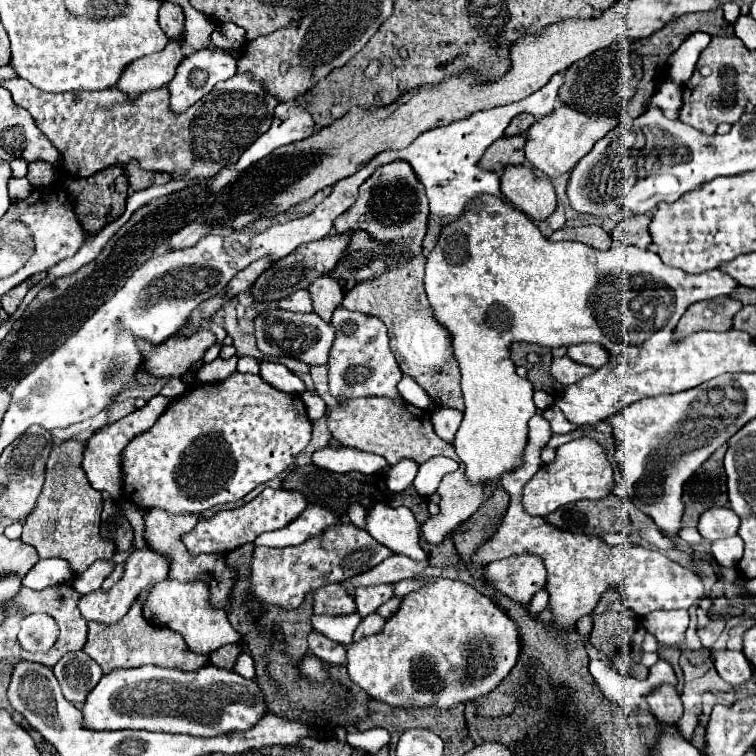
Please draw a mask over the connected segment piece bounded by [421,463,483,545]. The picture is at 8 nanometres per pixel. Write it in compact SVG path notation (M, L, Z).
M459 463L459 469L455 473L447 473L437 489L437 493L441 495L441 513L435 517L429 517L427 523L421 525L423 537L429 543L441 543L443 537L457 529L459 523L463 523L465 519L469 519L479 505L483 503L483 489L481 487L469 487L465 483L465 475L463 475L465 467L463 463Z

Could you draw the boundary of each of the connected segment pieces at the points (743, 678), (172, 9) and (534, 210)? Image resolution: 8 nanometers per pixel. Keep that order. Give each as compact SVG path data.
M725 649L719 653L711 653L711 659L713 659L713 667L721 675L721 679L727 681L731 687L741 687L741 685L753 681L755 669L741 651Z
M163 1L159 11L159 25L165 31L165 35L175 41L181 39L185 33L185 15L183 9L171 1Z
M507 165L501 175L501 191L517 209L537 221L547 219L557 207L553 183L537 177L531 167Z

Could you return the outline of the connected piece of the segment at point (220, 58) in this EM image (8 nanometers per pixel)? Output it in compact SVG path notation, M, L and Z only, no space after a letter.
M199 49L187 55L169 83L173 111L185 111L213 89L215 83L235 75L237 59L221 49Z

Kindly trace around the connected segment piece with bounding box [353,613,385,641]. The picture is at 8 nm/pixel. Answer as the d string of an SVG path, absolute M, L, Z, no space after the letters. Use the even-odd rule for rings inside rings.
M371 613L369 617L361 619L361 623L359 623L357 631L355 631L353 641L359 641L359 639L363 639L363 637L369 637L369 635L379 633L383 625L385 625L385 619L383 619L379 613Z

